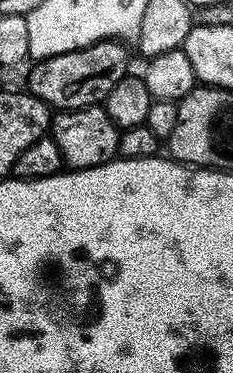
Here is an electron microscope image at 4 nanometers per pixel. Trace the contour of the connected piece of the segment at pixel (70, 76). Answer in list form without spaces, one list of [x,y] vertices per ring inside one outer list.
[[[106,40],[84,46],[59,56],[43,58],[32,63],[29,70],[28,93],[43,100],[54,111],[78,110],[104,103],[107,92],[130,73],[129,50],[124,41]]]

